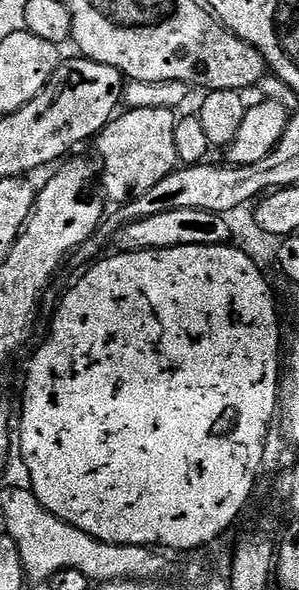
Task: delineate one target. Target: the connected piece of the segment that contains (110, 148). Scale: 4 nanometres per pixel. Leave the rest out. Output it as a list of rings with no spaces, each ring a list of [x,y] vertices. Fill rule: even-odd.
[[[132,107],[111,119],[110,124],[96,136],[98,155],[102,158],[100,187],[111,204],[131,203],[134,199],[144,197],[148,189],[160,185],[164,177],[176,170],[179,166],[176,153],[177,124],[178,119],[171,108]]]

